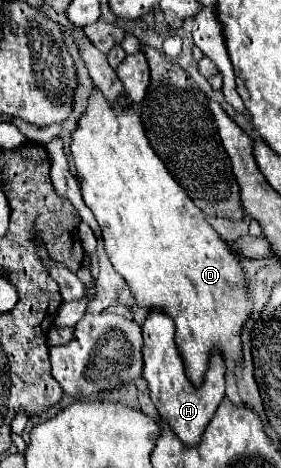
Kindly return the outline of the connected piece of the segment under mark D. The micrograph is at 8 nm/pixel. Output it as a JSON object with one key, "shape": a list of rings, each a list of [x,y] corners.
{"shape":[[[94,89],[88,109],[80,119],[78,129],[72,133],[70,153],[76,163],[84,203],[92,209],[102,229],[104,247],[114,271],[124,277],[138,307],[146,309],[148,313],[162,311],[174,321],[176,347],[184,359],[186,377],[192,381],[192,385],[200,387],[204,383],[212,351],[220,351],[222,359],[230,359],[232,367],[242,365],[244,357],[240,335],[246,323],[252,319],[254,309],[246,269],[242,267],[240,257],[218,235],[218,231],[210,227],[202,211],[180,189],[164,167],[162,159],[152,151],[138,113],[132,107],[110,109],[102,93]]]}

